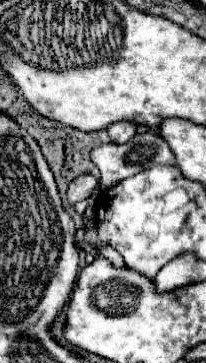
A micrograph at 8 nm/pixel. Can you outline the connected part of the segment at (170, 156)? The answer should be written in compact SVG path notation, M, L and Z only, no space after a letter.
M152 130L144 132L144 134L136 134L134 138L130 138L126 144L114 144L114 142L106 142L100 144L92 150L92 162L98 166L98 170L102 172L102 188L110 188L114 184L118 184L124 178L130 178L138 172L144 172L152 166L176 166L176 156L170 150L170 146L166 144L166 140L160 134L154 134Z

